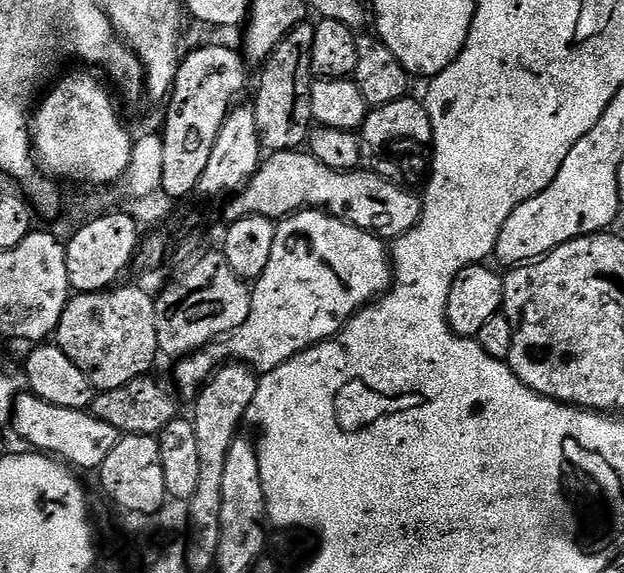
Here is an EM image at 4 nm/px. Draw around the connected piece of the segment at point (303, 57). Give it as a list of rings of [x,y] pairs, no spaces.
[[[304,22],[293,30],[262,61],[263,73],[259,76],[259,89],[255,92],[255,117],[259,147],[264,153],[294,152],[308,143],[313,127],[311,114],[311,85],[313,69],[311,51],[315,24]]]

